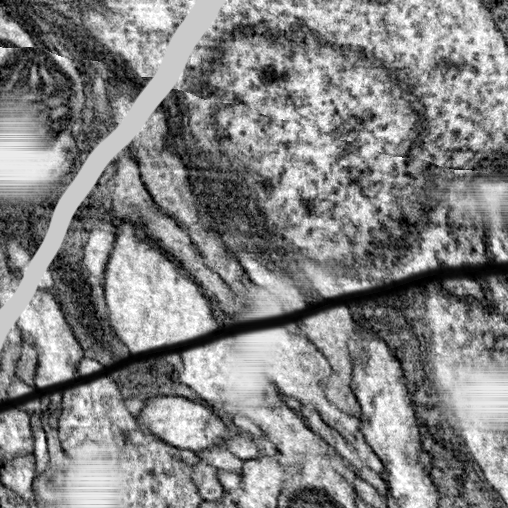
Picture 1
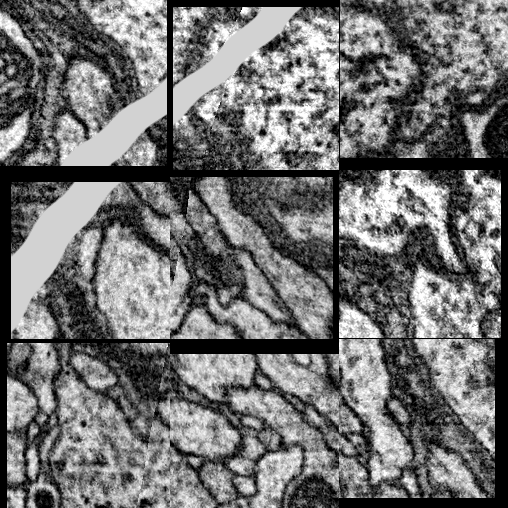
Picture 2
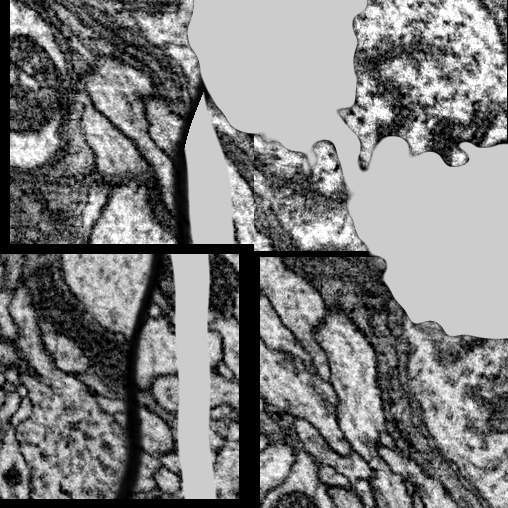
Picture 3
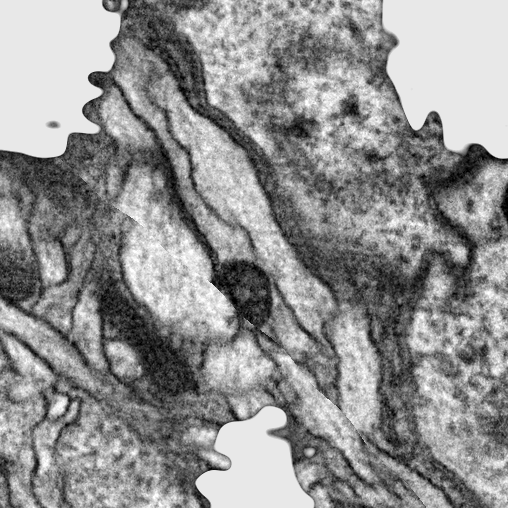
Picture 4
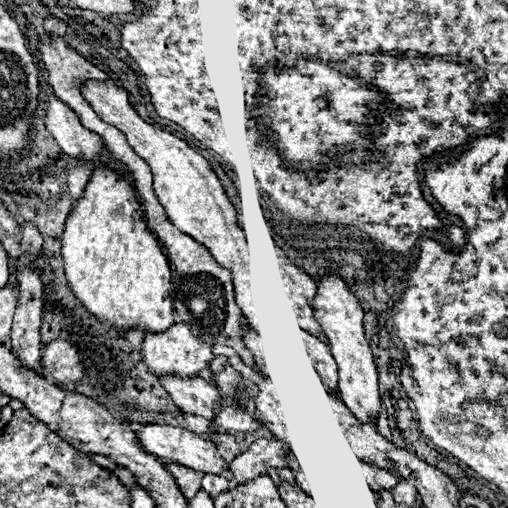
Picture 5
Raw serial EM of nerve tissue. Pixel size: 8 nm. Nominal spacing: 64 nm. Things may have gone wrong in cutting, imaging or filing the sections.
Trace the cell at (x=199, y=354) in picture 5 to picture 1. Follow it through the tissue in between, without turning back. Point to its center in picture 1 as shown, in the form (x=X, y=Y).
(x=217, y=374)

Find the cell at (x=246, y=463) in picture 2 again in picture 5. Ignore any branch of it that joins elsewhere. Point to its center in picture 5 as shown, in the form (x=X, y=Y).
(x=214, y=485)

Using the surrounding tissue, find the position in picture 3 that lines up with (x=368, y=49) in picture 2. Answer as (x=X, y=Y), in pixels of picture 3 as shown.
(x=365, y=85)

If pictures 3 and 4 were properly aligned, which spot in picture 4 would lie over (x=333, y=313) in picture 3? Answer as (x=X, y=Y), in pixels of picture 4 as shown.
(x=348, y=318)

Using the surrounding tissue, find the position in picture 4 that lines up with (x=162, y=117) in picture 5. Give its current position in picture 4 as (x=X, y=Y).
(x=211, y=106)

